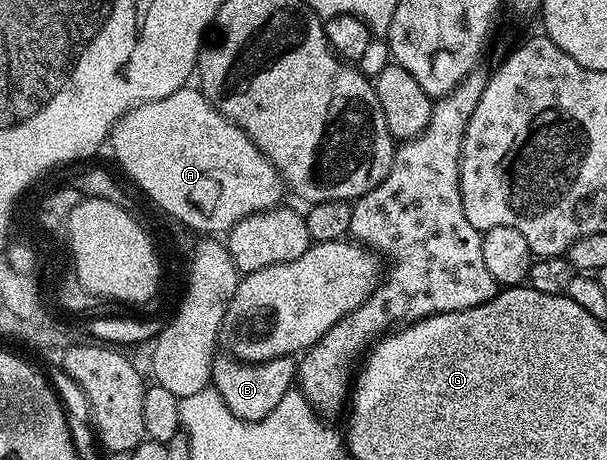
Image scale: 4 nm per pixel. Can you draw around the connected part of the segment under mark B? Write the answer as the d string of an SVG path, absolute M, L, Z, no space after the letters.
M225 353L215 354L210 381L215 391L220 393L224 405L232 409L237 419L249 423L260 421L280 405L280 397L295 386L298 378L297 362L289 355L281 355L263 363L244 363Z

